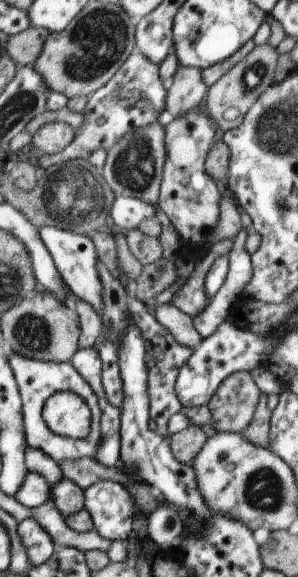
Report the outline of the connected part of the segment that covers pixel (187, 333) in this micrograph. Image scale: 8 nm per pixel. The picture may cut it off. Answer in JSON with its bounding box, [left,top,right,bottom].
[153,304,202,350]

